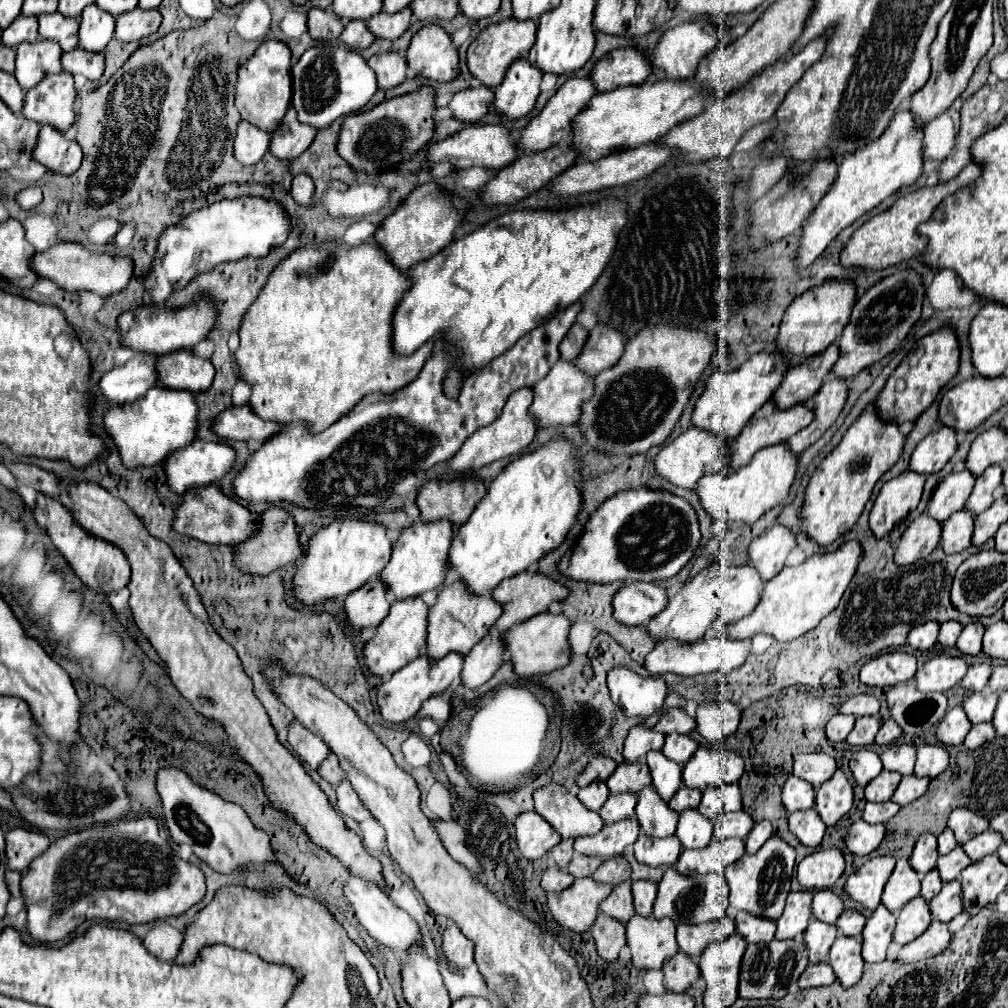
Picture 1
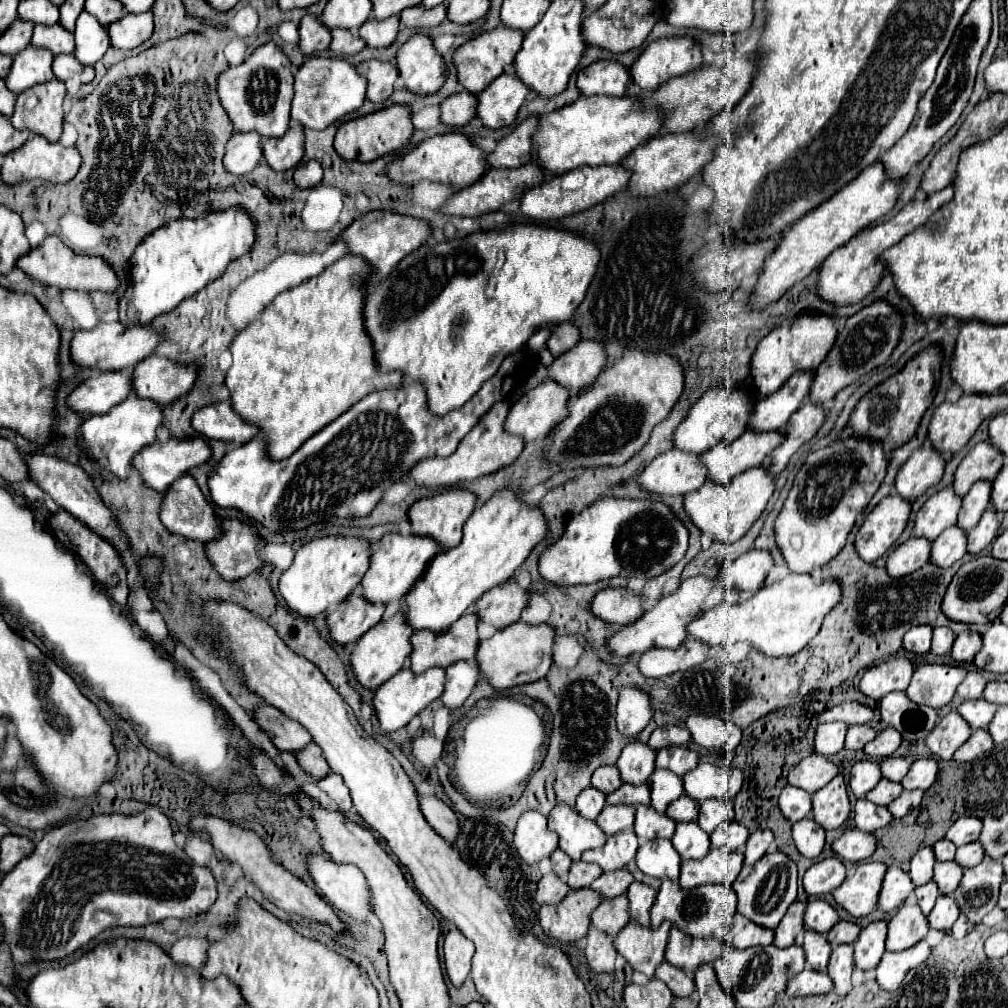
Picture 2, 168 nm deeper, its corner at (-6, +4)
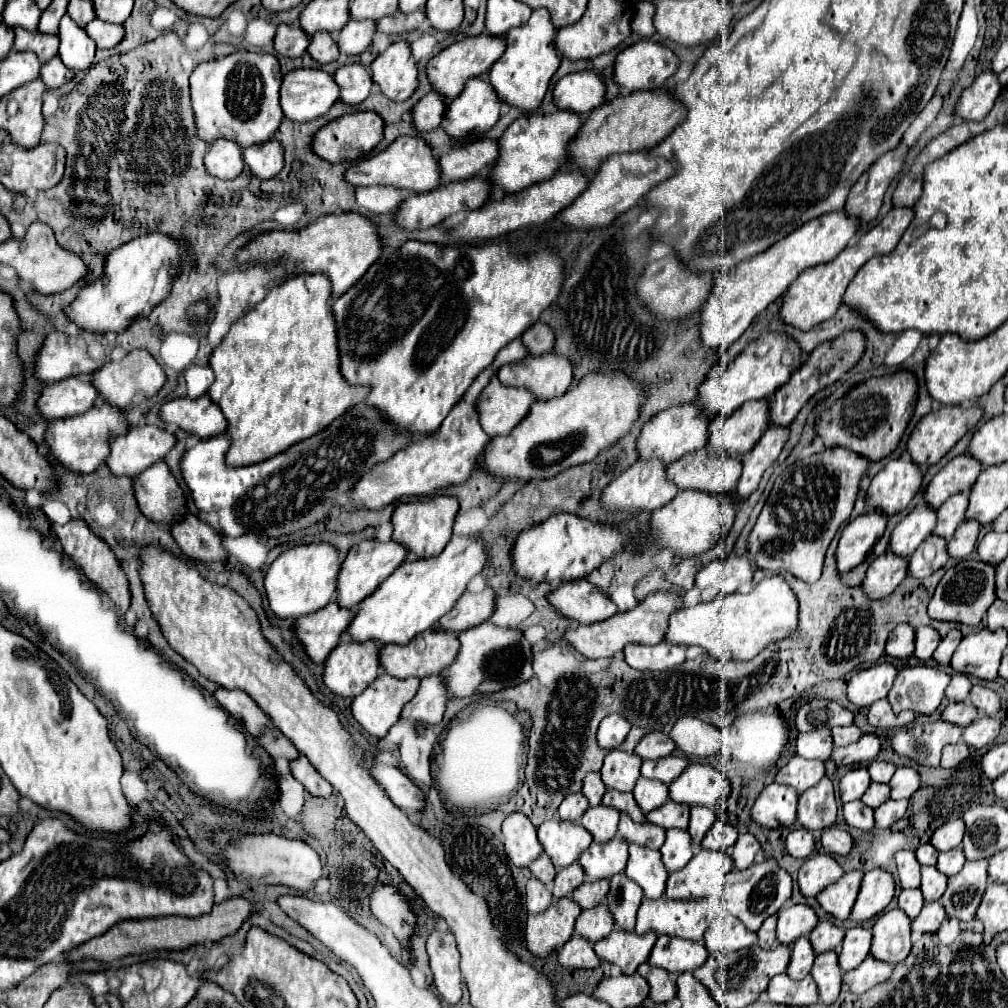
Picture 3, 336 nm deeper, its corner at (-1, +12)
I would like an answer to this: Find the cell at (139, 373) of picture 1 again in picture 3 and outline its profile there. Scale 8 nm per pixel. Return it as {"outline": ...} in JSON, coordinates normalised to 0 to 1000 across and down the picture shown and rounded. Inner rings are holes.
{"outline":[[[67,374],[58,380],[50,380],[42,386],[36,402],[44,416],[65,416],[71,412],[85,410],[97,394],[97,388],[89,378]]]}

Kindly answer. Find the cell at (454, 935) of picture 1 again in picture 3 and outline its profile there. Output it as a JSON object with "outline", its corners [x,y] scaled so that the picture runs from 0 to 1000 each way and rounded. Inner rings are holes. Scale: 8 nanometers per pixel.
{"outline":[[[429,924],[423,934],[423,943],[427,949],[431,979],[444,997],[452,997],[458,989],[458,969],[450,928],[446,924]]]}

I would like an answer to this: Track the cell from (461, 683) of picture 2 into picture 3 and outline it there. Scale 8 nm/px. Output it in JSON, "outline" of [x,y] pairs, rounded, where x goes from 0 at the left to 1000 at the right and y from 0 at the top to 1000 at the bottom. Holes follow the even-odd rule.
{"outline":[[[440,670],[421,672],[417,676],[417,684],[413,691],[399,703],[397,713],[407,713],[411,717],[421,717],[421,719],[437,717],[442,697],[446,693],[438,676]]]}

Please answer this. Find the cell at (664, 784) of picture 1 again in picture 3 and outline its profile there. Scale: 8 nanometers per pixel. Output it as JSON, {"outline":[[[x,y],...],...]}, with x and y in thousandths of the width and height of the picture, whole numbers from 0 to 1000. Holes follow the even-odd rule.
{"outline":[[[635,771],[627,789],[631,791],[633,801],[641,807],[657,801],[663,795],[663,779],[655,777],[655,775],[647,775],[647,773],[639,773]]]}

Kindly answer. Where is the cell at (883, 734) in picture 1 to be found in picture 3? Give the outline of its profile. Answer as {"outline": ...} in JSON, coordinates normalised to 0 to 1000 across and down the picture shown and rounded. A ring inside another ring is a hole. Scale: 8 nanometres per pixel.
{"outline":[[[855,729],[853,735],[827,743],[823,753],[829,757],[829,761],[841,761],[841,759],[849,759],[849,757],[857,757],[857,755],[867,753],[871,749],[871,745],[873,745],[871,731],[869,729]]]}

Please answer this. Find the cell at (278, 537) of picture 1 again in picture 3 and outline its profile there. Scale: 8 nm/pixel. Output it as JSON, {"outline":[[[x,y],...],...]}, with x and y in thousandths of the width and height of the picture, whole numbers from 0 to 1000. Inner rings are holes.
{"outline":[[[181,511],[179,517],[169,521],[169,529],[185,553],[194,557],[224,557],[226,549],[218,541],[220,531],[194,511]]]}

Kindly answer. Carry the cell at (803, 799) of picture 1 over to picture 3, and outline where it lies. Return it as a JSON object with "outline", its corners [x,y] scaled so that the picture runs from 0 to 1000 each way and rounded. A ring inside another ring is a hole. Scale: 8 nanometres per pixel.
{"outline":[[[764,777],[756,783],[744,803],[744,813],[756,822],[786,820],[790,814],[792,787],[782,779]]]}

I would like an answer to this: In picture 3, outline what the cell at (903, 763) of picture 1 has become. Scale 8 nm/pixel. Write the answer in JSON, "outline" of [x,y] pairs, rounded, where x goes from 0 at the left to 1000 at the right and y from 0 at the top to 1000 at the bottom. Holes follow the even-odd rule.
{"outline":[[[867,755],[863,761],[861,761],[861,767],[863,767],[863,773],[869,775],[869,777],[881,777],[887,769],[889,761],[885,757],[877,757],[877,755]]]}

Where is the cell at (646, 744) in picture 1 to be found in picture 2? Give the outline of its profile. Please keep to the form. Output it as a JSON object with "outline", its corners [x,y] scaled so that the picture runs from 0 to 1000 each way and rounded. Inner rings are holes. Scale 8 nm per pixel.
{"outline":[[[626,735],[614,755],[612,755],[612,761],[616,765],[616,773],[620,777],[640,777],[642,771],[648,767],[648,761],[650,761],[650,751],[652,751],[652,745],[648,745],[642,737],[636,737],[636,735]]]}

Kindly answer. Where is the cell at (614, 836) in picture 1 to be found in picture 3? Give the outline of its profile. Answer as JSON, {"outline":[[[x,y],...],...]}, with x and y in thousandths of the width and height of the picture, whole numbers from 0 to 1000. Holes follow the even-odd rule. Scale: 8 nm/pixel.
{"outline":[[[615,830],[595,838],[587,836],[583,844],[575,848],[575,858],[579,862],[579,874],[587,876],[591,872],[605,872],[607,868],[619,864],[623,854],[623,836]]]}

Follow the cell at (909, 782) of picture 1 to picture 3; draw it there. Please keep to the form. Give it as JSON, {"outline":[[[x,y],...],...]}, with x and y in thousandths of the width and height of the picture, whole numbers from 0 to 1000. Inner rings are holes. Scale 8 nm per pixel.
{"outline":[[[881,793],[879,797],[875,797],[867,805],[867,822],[881,822],[885,816],[889,816],[897,809],[899,801],[901,801],[899,793],[893,793],[893,795]]]}

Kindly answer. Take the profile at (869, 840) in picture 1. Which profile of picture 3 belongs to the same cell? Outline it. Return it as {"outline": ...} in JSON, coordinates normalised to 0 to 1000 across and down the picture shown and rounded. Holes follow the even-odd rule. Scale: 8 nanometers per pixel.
{"outline":[[[821,820],[821,822],[817,822],[813,834],[815,834],[817,844],[823,846],[823,848],[827,848],[827,846],[829,846],[829,848],[841,848],[843,842],[845,842],[845,838],[847,838],[847,834],[845,834],[845,830],[841,828],[841,824],[831,822],[831,820]]]}

